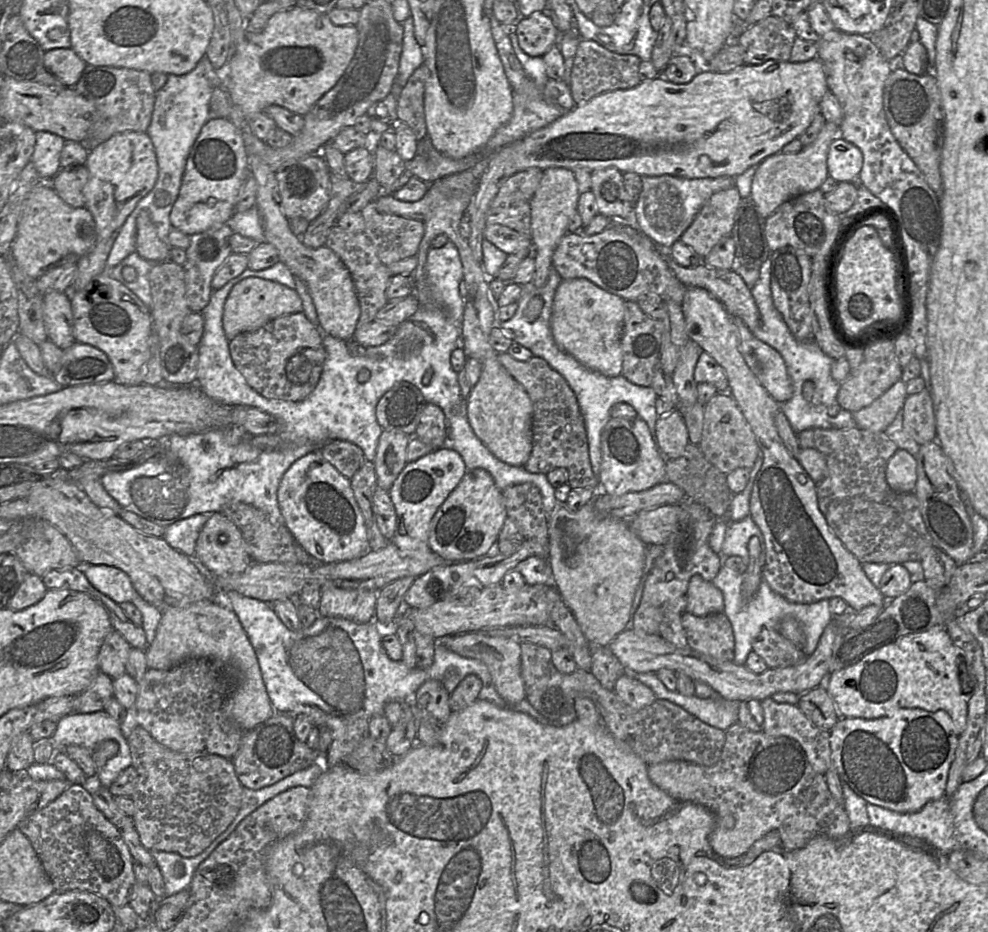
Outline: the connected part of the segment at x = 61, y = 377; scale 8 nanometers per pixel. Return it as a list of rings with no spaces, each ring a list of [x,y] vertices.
[[[75,342],[63,351],[62,365],[53,379],[63,387],[96,385],[115,380],[114,368],[98,348]]]

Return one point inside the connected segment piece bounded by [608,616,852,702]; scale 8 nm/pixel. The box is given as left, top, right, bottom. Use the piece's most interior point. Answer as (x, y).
(638, 652)

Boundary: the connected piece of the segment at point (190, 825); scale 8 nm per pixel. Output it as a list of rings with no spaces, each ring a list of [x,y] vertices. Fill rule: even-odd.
[[[140,726],[134,728],[127,740],[132,766],[137,772],[136,787],[130,796],[135,806],[132,819],[142,845],[148,851],[177,853],[183,857],[199,855],[229,827],[240,810],[243,786],[236,775],[233,761],[215,754],[172,751]]]

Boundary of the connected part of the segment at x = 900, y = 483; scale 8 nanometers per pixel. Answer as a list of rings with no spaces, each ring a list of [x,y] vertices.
[[[899,449],[888,460],[886,481],[897,493],[913,493],[917,483],[917,461],[908,451]]]

